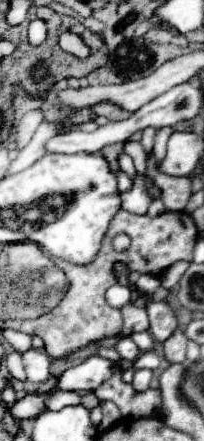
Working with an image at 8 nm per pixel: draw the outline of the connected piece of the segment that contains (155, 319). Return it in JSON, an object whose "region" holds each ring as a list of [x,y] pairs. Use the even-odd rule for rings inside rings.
{"region":[[[143,291],[139,295],[147,297],[147,307],[145,309],[147,309],[149,323],[151,323],[149,333],[155,337],[155,341],[165,343],[175,333],[175,329],[179,327],[179,321],[177,321],[177,315],[175,315],[173,307],[167,301],[157,301]]]}

